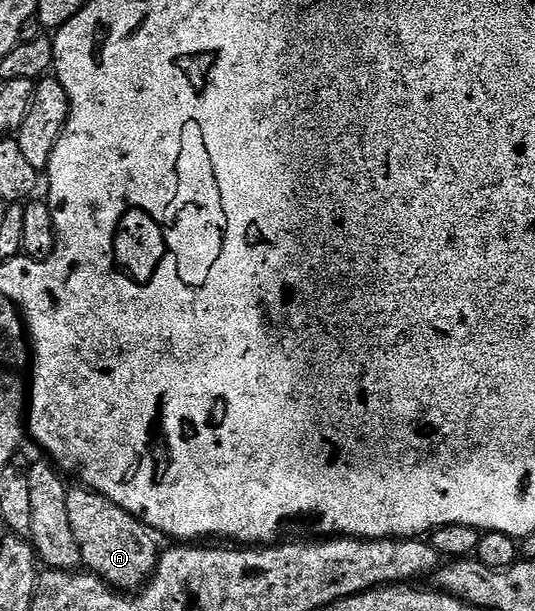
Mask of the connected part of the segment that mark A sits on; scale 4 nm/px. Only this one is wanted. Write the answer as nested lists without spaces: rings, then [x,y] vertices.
[[[87,487],[69,488],[66,515],[70,515],[70,531],[74,549],[84,560],[83,568],[96,574],[117,591],[136,591],[152,580],[158,560],[157,538],[144,522],[130,515],[116,503],[110,503],[101,493]]]

